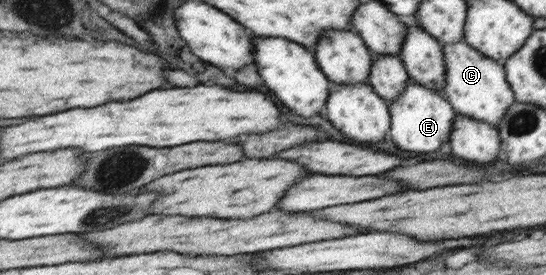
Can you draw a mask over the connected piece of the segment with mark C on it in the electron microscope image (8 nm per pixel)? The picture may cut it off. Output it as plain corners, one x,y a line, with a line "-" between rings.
464,39
454,44
443,44
443,53
446,54
447,84
442,94
452,103
456,114
475,118
492,126
499,124
516,101
503,64
488,58

